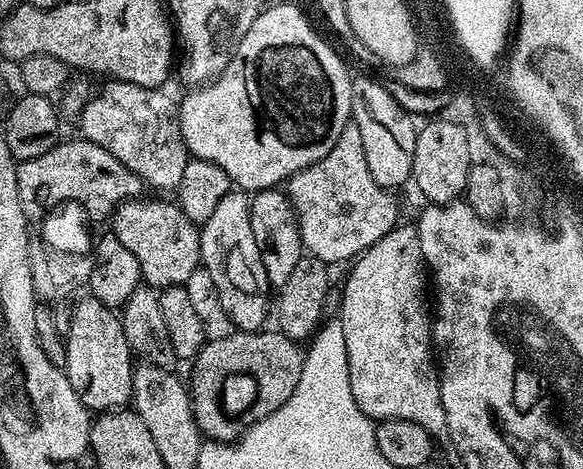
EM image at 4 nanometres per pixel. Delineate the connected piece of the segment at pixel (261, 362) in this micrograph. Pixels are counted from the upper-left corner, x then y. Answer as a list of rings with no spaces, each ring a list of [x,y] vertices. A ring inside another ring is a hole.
[[[235,329],[232,332],[232,335],[223,335],[220,339],[208,338],[190,364],[189,394],[195,420],[204,436],[220,443],[238,439],[257,421],[269,417],[269,413],[281,409],[281,405],[285,405],[285,401],[293,397],[297,381],[301,381],[305,354],[304,348],[296,340],[282,333],[270,335],[267,329]],[[238,375],[248,375],[255,382],[255,400],[244,411],[231,411],[227,415],[227,407],[235,403],[235,383],[231,379]]]

